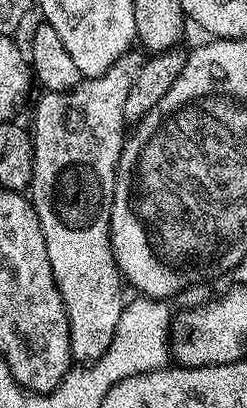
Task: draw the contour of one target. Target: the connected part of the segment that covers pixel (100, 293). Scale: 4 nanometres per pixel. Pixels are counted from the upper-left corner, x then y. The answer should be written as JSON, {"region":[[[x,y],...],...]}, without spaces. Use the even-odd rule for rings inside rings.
{"region":[[[130,48],[126,54],[119,56],[119,60],[115,60],[115,64],[111,64],[111,68],[107,68],[107,72],[82,80],[73,90],[42,93],[42,98],[33,110],[31,201],[43,228],[43,240],[47,240],[47,256],[51,260],[52,272],[67,312],[71,352],[74,359],[81,364],[98,362],[109,351],[123,309],[123,279],[113,255],[109,221],[117,165],[127,137],[127,119],[123,104],[127,104],[127,92],[131,92],[137,70],[143,68],[145,60],[146,55],[140,49]]]}

